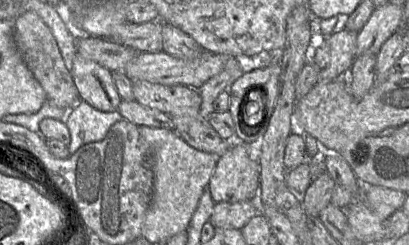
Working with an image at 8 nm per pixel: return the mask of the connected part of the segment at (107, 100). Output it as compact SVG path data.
M76 52L71 75L81 100L102 112L118 111L122 99L109 69Z

